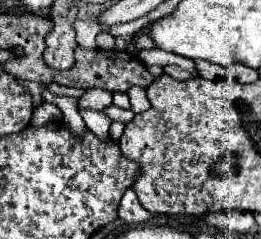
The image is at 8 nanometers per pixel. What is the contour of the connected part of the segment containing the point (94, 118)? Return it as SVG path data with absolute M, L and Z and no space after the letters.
M83 108L79 110L85 126L97 134L101 140L111 140L109 138L109 126L111 126L111 118L105 114L105 112L97 112L97 110L89 110L89 108Z

